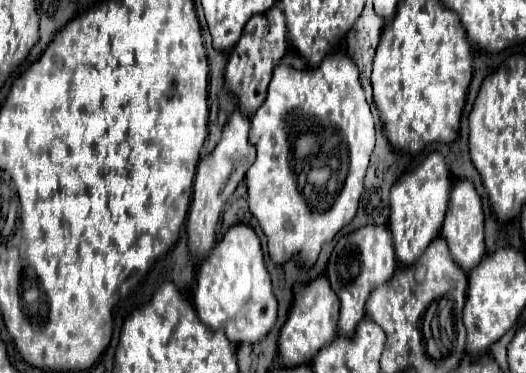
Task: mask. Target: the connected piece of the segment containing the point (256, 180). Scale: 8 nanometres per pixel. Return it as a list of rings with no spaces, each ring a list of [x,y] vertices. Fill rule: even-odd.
[[[337,52],[337,54],[329,54],[319,68],[311,68],[311,70],[295,70],[295,68],[287,68],[287,66],[277,66],[275,72],[273,72],[273,78],[271,78],[271,84],[269,84],[269,92],[267,92],[267,98],[265,102],[261,104],[261,108],[255,112],[255,116],[251,118],[251,130],[249,130],[249,140],[251,144],[255,146],[257,150],[257,158],[253,162],[253,166],[247,170],[247,176],[245,176],[245,186],[247,186],[247,204],[249,204],[249,212],[257,218],[263,234],[267,236],[267,246],[269,246],[269,256],[275,264],[285,264],[289,260],[295,260],[297,264],[301,264],[305,270],[309,270],[315,262],[317,262],[317,256],[323,248],[323,244],[331,242],[333,236],[345,228],[355,212],[357,212],[357,206],[359,206],[359,198],[361,198],[361,192],[363,192],[363,178],[365,178],[365,170],[369,166],[369,158],[371,158],[371,152],[373,152],[373,146],[375,146],[375,128],[373,128],[373,116],[371,116],[371,110],[369,110],[369,104],[365,100],[365,92],[359,84],[359,72],[357,72],[357,66],[353,64],[353,60],[343,54],[343,52]]]

